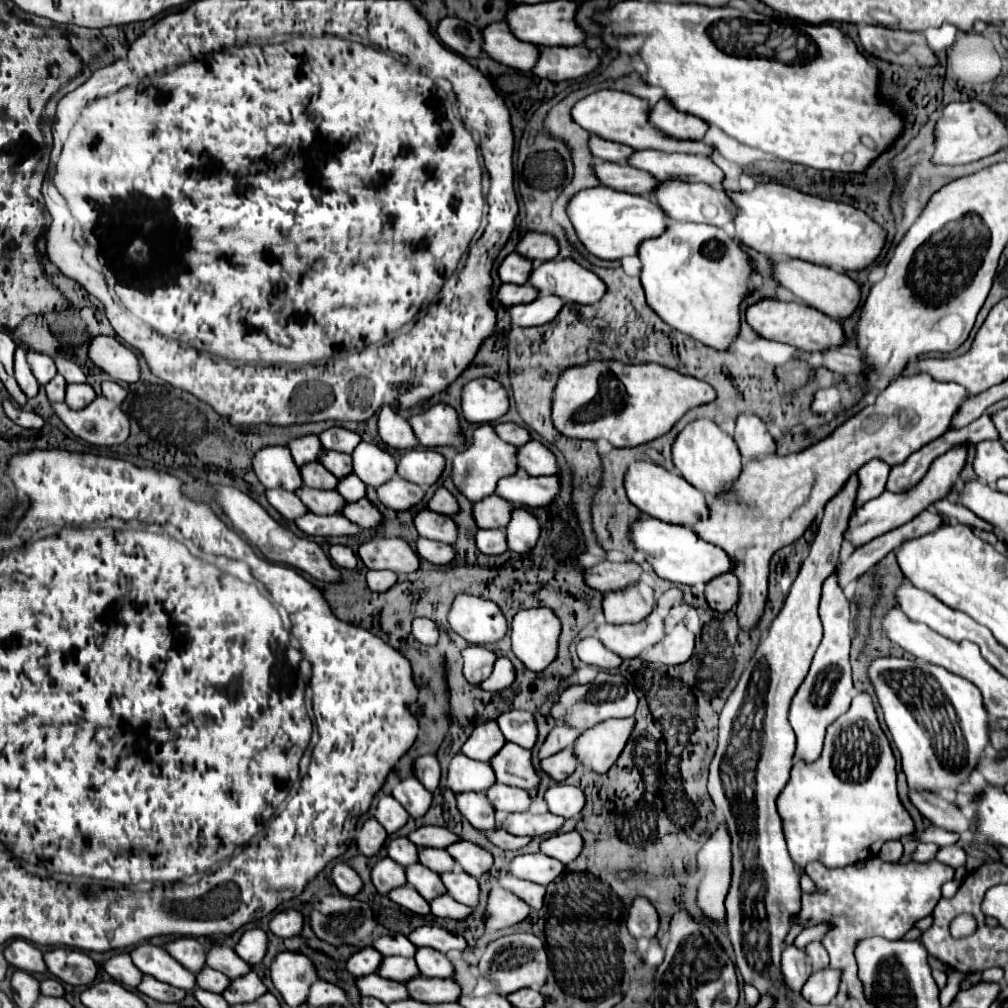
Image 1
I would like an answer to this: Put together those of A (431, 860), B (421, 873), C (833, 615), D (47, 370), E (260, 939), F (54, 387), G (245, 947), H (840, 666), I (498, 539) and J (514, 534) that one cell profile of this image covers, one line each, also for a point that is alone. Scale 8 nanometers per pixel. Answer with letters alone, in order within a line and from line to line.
A
B
C H
D
E G
F
I
J

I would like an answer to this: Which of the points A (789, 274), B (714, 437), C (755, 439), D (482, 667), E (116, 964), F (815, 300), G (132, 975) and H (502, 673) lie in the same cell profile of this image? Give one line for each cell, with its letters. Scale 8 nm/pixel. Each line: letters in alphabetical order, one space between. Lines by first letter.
A F
B
C
D
E G
H

